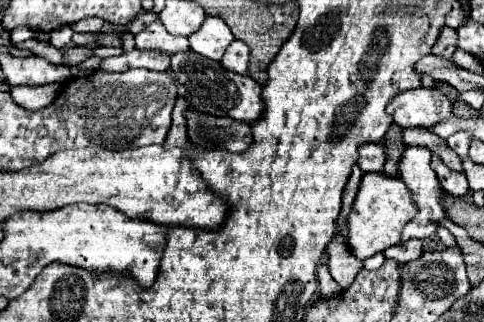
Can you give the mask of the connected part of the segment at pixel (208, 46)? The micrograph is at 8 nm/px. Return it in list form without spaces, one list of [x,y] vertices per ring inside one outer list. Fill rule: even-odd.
[[[208,17],[204,19],[202,27],[188,37],[190,49],[202,57],[208,57],[212,61],[220,61],[226,47],[234,41],[234,35],[230,27],[220,17]]]

